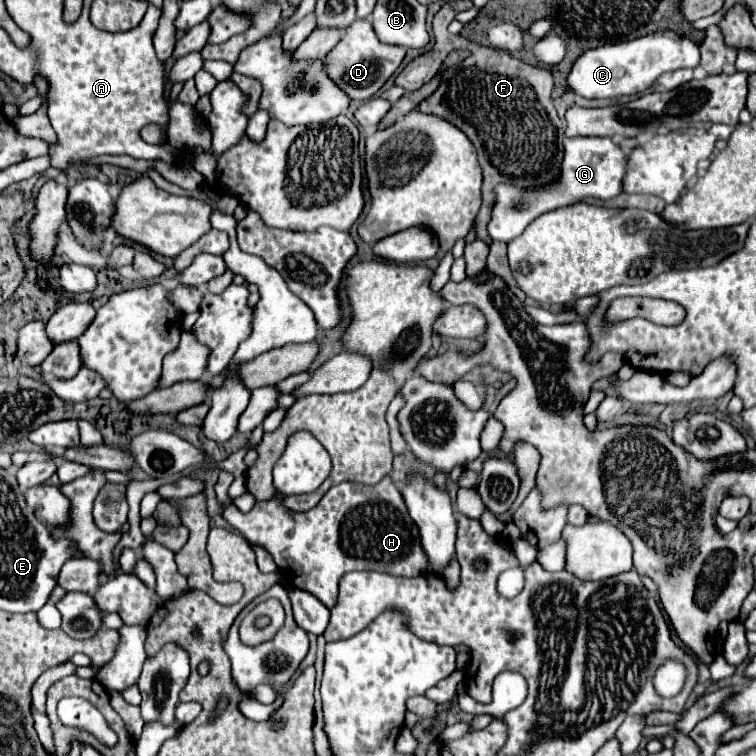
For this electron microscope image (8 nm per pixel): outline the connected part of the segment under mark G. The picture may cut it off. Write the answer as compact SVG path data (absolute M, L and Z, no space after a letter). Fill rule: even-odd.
M566 137L564 139L564 159L560 175L542 187L522 189L512 183L498 183L494 187L496 203L492 207L492 217L488 223L488 233L494 241L512 241L516 239L526 225L530 225L542 213L548 213L558 207L574 205L584 197L612 199L622 191L622 177L626 173L626 155L610 137Z

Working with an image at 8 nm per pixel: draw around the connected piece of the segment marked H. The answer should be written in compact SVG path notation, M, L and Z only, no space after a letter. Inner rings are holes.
M390 477L372 487L340 483L306 513L288 511L282 499L276 497L256 503L250 513L226 505L222 517L250 543L270 551L286 583L320 597L328 609L336 605L338 581L348 571L382 571L402 577L426 573L426 555L420 547L418 527L408 517L402 495Z

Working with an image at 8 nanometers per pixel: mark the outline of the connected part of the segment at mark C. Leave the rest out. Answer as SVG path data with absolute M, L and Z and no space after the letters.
M656 31L632 41L602 45L584 51L574 61L566 77L566 83L572 93L586 99L634 95L646 91L662 73L682 67L698 67L698 63L700 63L700 45L696 41L682 37L674 31Z

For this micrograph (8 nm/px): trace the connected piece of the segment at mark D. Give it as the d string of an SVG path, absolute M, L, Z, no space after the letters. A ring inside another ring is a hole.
M356 19L350 27L344 29L342 39L338 41L338 45L324 57L324 69L326 69L328 77L350 99L364 101L364 99L372 97L386 83L386 79L402 63L404 55L406 55L406 49L404 47L386 45L386 43L378 41L378 37L376 37L376 33L372 29L372 23L368 19Z

